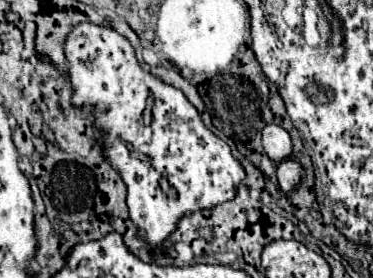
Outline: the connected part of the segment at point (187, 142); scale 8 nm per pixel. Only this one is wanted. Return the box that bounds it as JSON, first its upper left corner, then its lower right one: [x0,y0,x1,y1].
[66,23,246,259]

